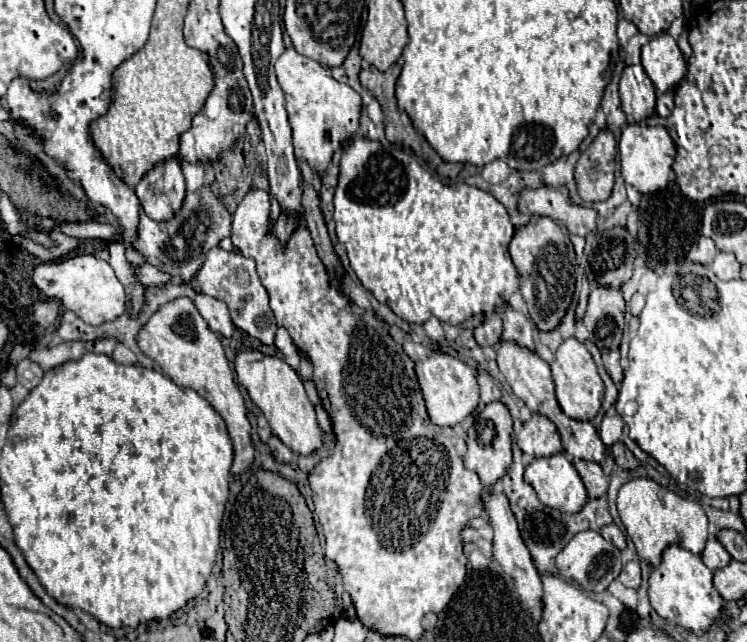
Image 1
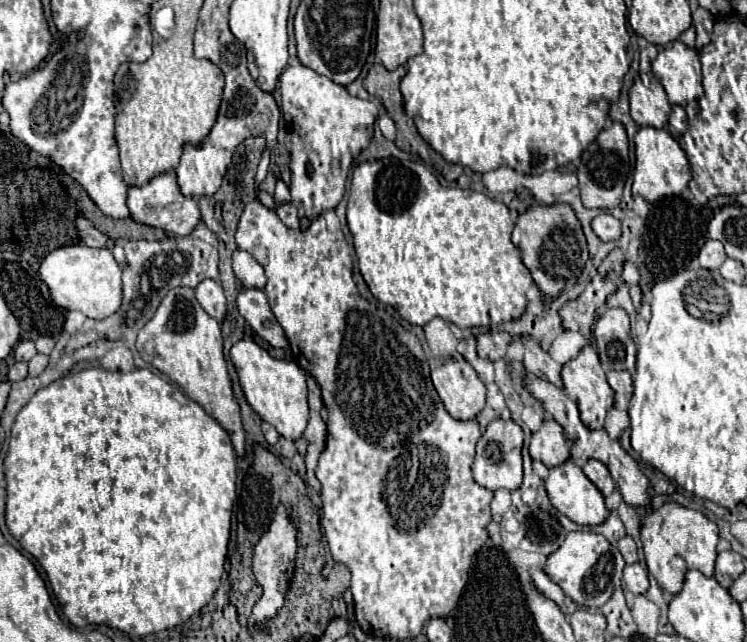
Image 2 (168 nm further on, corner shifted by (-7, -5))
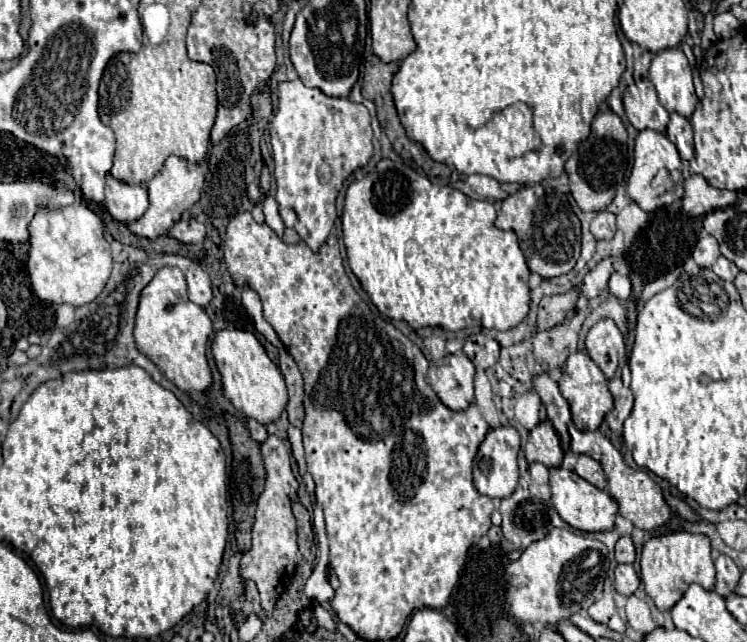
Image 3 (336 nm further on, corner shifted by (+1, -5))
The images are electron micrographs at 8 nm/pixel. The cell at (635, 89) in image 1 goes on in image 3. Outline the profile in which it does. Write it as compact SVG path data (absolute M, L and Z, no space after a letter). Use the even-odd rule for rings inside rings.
M642 81L640 85L630 85L624 91L624 109L628 121L638 129L654 129L664 133L670 121L668 111L660 105L656 97L656 89L650 81Z

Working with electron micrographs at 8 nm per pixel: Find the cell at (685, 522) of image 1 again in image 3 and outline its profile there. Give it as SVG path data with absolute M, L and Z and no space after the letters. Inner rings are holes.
M668 533L662 537L650 539L640 557L640 579L646 587L646 593L652 597L654 605L660 611L670 611L676 601L684 595L688 585L698 583L704 589L712 591L716 581L714 563L710 557L710 541L704 535L692 535L692 533Z

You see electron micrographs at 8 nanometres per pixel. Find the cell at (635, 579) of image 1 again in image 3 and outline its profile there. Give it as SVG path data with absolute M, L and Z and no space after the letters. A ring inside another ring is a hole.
M618 565L616 567L616 579L614 579L614 587L618 593L622 595L632 595L640 585L640 579L634 571L632 565Z

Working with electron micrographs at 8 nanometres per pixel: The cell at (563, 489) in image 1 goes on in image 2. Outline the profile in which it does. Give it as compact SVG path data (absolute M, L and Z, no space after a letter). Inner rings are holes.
M572 459L564 461L562 465L556 465L550 469L550 475L544 479L544 487L546 493L552 501L552 505L566 515L568 519L572 519L578 525L598 525L608 517L608 509L604 505L604 497L602 493L596 489L596 485L584 475L584 471L572 463Z

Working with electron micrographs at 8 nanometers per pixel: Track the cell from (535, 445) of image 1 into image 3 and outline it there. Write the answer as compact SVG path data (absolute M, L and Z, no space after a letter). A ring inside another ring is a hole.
M546 419L542 423L538 423L528 437L526 443L526 459L528 463L542 463L546 467L560 467L562 463L562 447L560 447L560 439L558 433L554 429L554 425Z

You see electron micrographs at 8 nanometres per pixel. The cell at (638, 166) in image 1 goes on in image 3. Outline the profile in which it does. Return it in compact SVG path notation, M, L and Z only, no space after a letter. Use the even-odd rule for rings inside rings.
M640 131L638 137L636 137L636 149L634 149L634 167L632 167L632 173L630 173L630 179L628 179L628 195L630 199L634 199L638 203L638 207L646 213L652 213L660 207L660 197L664 195L666 187L658 187L654 189L652 187L652 179L656 177L656 173L660 169L682 169L682 161L680 161L680 155L678 155L678 149L674 147L674 143L664 135L664 133L658 133L658 131Z

